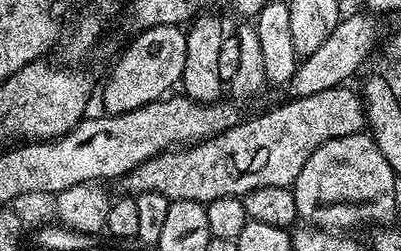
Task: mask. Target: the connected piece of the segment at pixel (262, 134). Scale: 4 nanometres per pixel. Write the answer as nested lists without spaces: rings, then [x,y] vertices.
[[[345,85],[333,86],[324,92],[316,92],[316,96],[290,98],[283,106],[274,106],[255,118],[246,117],[228,128],[222,134],[213,138],[203,138],[202,141],[187,145],[185,148],[167,148],[154,157],[141,162],[136,169],[125,175],[127,191],[143,194],[151,190],[160,192],[165,198],[177,200],[192,200],[193,202],[208,203],[220,200],[220,196],[239,197],[252,188],[268,188],[269,186],[293,187],[296,176],[300,176],[300,168],[308,164],[308,156],[333,138],[352,136],[363,133],[366,125],[364,103],[357,93],[354,94]]]

